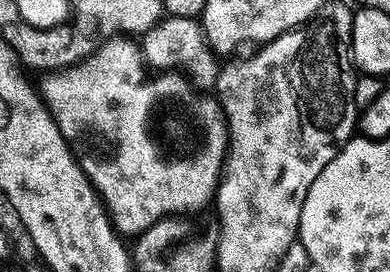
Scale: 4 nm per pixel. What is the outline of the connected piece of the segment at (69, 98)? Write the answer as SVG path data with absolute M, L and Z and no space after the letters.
M117 36L114 38L109 38L107 42L102 43L97 50L92 51L91 54L87 55L83 60L69 65L66 69L69 70L56 70L53 74L48 74L45 76L41 82L38 82L38 93L41 98L44 100L45 108L50 112L50 116L54 120L54 124L58 124L58 128L62 132L62 136L68 142L68 147L72 149L72 154L76 158L76 163L82 168L82 172L88 177L88 183L92 185L93 189L96 190L96 193L100 196L104 203L104 209L108 212L108 217L112 219L112 225L116 229L117 235L125 236L124 234L132 234L131 236L138 236L143 232L143 230L149 230L153 224L156 222L162 221L164 218L170 218L173 216L192 216L192 213L195 210L200 210L204 205L211 203L216 196L216 188L220 184L221 177L224 172L224 163L228 156L228 146L229 146L229 134L228 134L228 120L224 116L224 109L220 106L220 99L213 96L211 93L205 92L203 89L197 88L189 79L184 79L185 75L180 72L156 72L153 78L151 78L148 73L150 73L149 67L144 61L144 55L142 53L141 47L136 46L131 37L128 36Z

